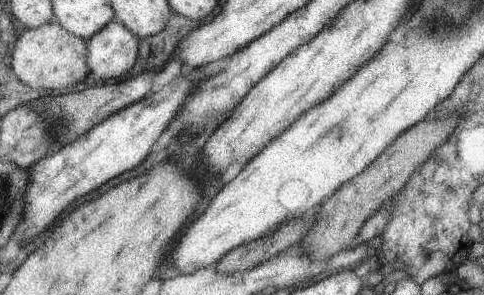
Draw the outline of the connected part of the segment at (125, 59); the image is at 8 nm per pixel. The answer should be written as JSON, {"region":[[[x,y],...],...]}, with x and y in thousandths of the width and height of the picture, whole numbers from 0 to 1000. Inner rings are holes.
{"region":[[[227,75],[180,139],[188,247],[211,271],[250,271],[262,261],[289,197],[287,136],[252,75]]]}

